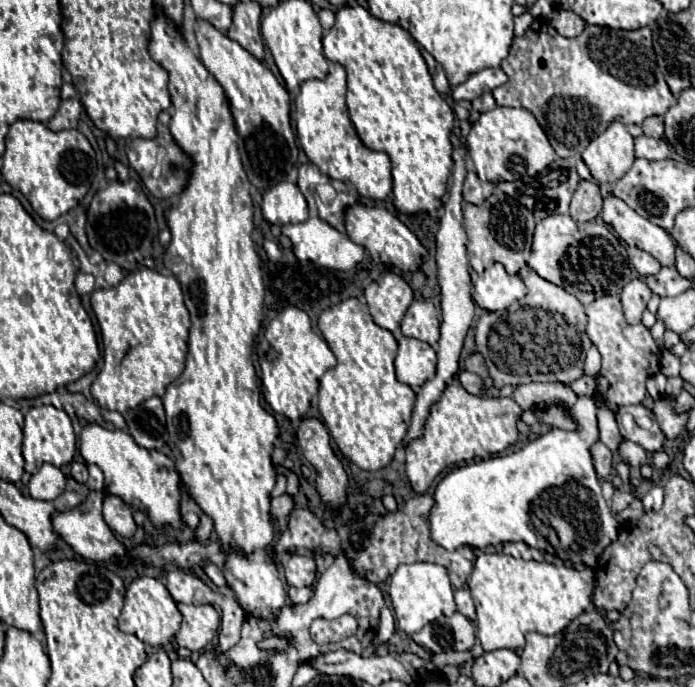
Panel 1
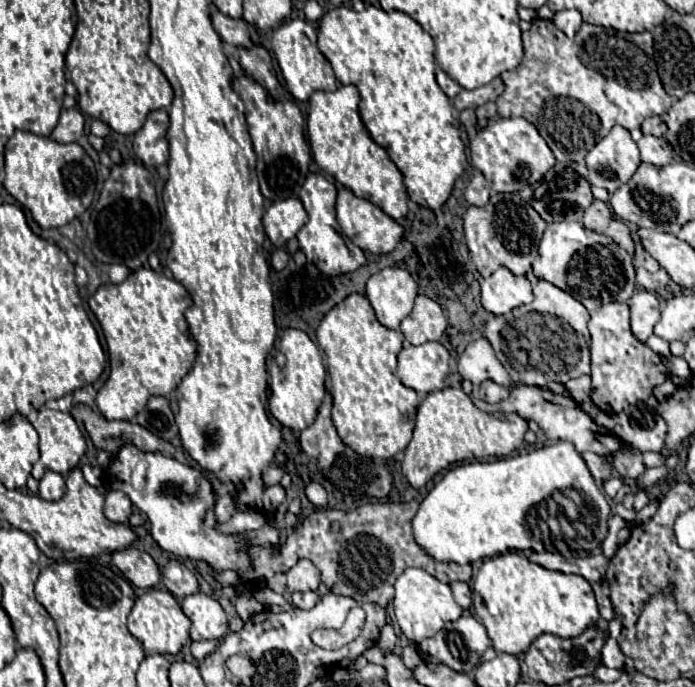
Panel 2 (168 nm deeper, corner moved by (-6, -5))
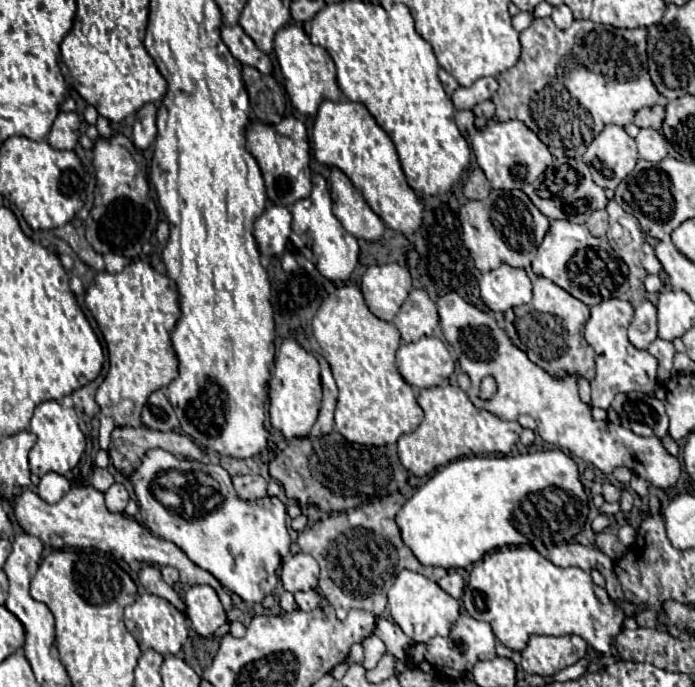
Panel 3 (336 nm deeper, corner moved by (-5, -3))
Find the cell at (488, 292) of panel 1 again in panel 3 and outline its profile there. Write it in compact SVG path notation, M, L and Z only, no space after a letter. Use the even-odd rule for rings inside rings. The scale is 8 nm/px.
M501 265L499 269L485 273L479 285L481 285L481 299L491 311L505 313L515 305L531 301L531 281L525 269Z

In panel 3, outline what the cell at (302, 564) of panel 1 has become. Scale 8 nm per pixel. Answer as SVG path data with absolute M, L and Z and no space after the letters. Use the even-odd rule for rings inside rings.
M297 553L281 567L281 583L285 591L309 591L317 587L319 565L307 553Z

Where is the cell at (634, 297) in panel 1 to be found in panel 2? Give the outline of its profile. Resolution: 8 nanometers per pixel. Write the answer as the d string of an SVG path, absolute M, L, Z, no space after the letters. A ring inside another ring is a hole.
M638 289L630 297L628 305L630 305L630 313L632 313L632 333L640 341L646 341L652 335L654 325L660 319L658 297L648 293L648 291L644 291L644 289Z

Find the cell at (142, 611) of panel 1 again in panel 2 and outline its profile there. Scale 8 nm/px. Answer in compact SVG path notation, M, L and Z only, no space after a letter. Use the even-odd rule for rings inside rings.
M148 589L136 599L136 603L128 615L128 629L144 645L146 651L156 651L162 655L166 655L166 653L176 655L184 645L190 643L190 635L188 635L190 621L182 613L182 609L180 609L178 601L172 597L172 593L168 593L164 589Z

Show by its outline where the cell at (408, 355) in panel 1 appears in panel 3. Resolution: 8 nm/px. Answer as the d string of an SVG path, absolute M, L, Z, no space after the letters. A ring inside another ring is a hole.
M423 337L399 347L397 369L409 385L425 389L441 385L453 373L455 363L439 337Z

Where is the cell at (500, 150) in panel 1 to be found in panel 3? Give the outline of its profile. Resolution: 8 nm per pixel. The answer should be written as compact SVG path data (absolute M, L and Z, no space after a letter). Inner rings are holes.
M493 121L487 123L471 141L471 149L477 157L479 167L495 189L523 189L523 185L533 183L551 165L553 155L547 145L521 121Z

